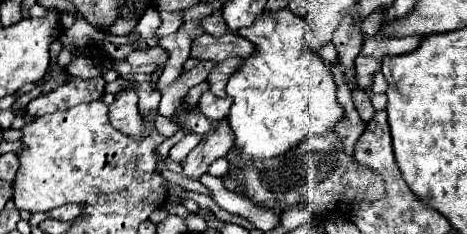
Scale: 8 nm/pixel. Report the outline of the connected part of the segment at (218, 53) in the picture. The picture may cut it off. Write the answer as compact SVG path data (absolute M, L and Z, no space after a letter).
M227 33L223 37L211 37L211 35L199 35L193 41L191 57L197 59L211 59L211 61L225 61L229 57L241 57L247 59L255 55L255 45L249 39L241 39L239 35Z

